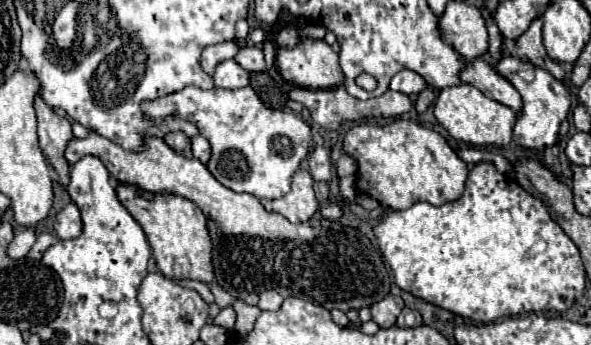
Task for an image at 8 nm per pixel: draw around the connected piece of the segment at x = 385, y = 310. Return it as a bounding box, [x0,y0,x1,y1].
[371,295,403,327]

